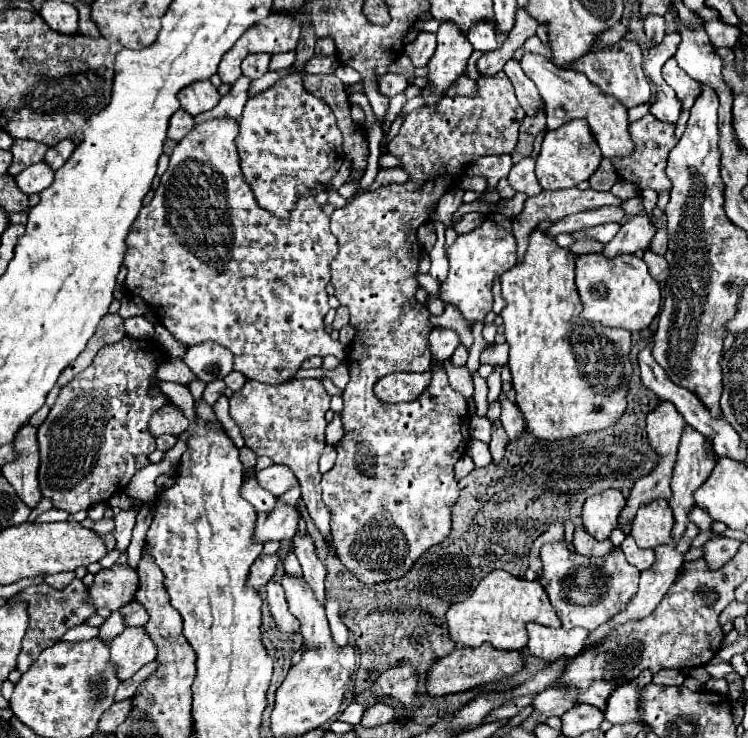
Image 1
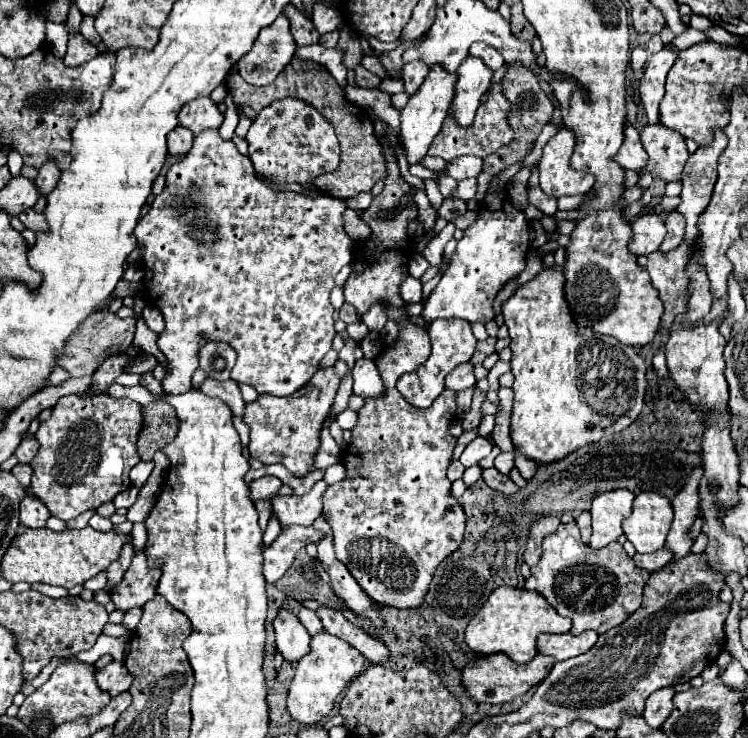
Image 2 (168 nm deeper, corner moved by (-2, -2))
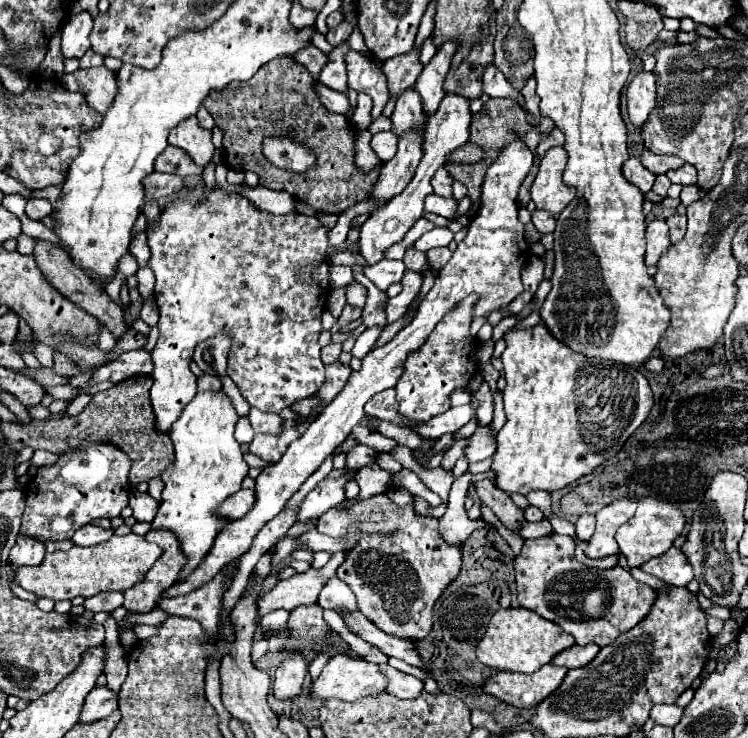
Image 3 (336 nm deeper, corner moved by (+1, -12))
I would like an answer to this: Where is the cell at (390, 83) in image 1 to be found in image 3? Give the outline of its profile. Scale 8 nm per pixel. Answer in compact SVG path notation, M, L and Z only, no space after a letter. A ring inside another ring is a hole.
M318 84L318 94L320 94L320 100L322 104L330 110L330 112L338 112L338 114L348 114L352 110L350 102L348 102L348 96L342 94L342 92L336 92L332 88L326 88L322 84Z

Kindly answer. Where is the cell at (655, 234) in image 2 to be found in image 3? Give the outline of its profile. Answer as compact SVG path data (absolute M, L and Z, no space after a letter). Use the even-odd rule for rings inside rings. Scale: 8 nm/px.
M652 220L646 226L646 254L644 254L644 262L646 266L654 266L660 256L666 252L666 248L670 246L670 238L668 238L668 226L664 220Z

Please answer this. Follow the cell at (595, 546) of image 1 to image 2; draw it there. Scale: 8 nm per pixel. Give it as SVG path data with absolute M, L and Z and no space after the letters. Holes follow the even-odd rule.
M587 510L581 512L581 516L577 518L577 526L581 530L581 540L585 544L589 544L589 536L591 536L591 514Z

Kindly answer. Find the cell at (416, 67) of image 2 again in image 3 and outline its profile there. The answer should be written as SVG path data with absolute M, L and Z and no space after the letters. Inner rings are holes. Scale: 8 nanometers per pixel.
M410 86L400 94L396 102L396 108L392 114L392 132L400 136L402 132L408 132L410 128L422 126L422 120L424 120L422 98L418 96L416 88Z

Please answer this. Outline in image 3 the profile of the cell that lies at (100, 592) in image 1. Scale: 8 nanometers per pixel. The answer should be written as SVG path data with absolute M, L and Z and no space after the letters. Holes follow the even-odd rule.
M150 530L144 538L148 542L158 544L164 552L156 560L156 564L146 572L144 580L124 592L122 606L132 614L152 612L156 608L156 598L160 598L160 592L164 592L176 582L178 572L182 570L182 564L186 562L182 556L182 550L178 550L178 540L174 540L170 532Z

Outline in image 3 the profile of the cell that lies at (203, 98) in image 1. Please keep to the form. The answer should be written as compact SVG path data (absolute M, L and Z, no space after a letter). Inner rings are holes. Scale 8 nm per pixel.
M188 118L182 124L178 124L168 138L172 146L182 148L198 166L206 166L214 154L214 144L212 144L212 132L202 128L198 124L198 118Z

